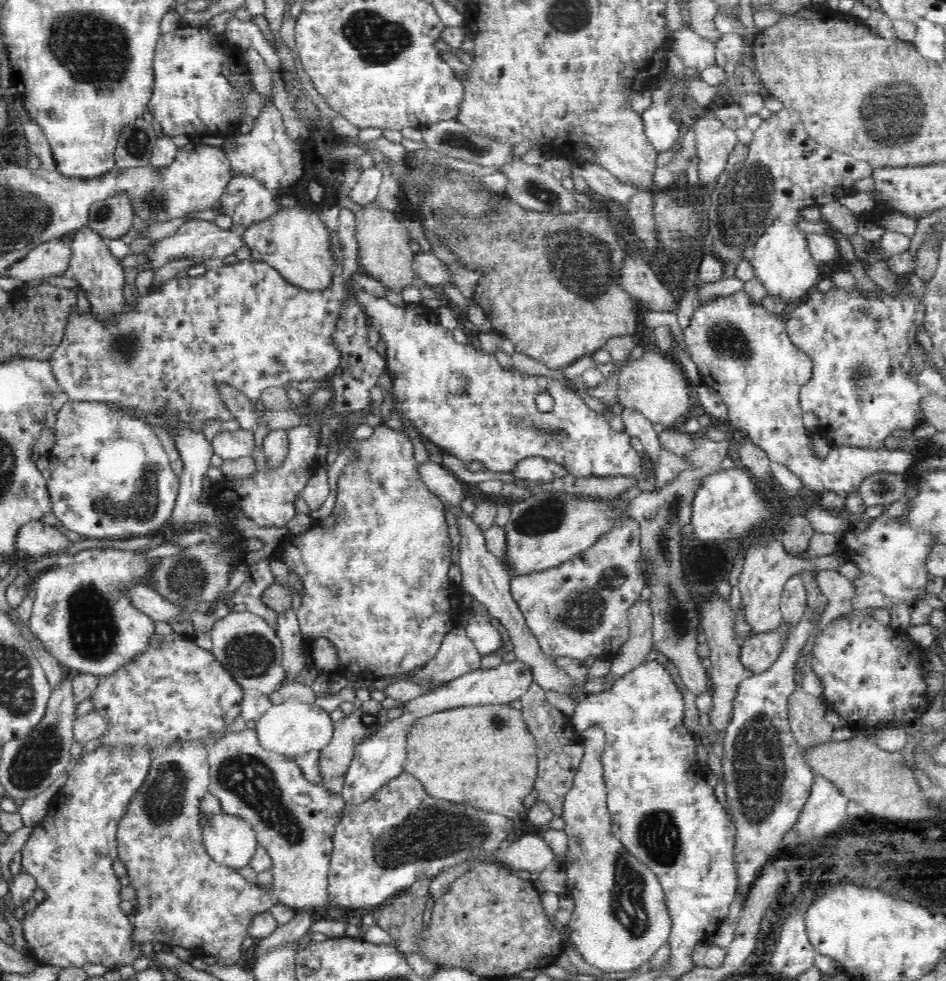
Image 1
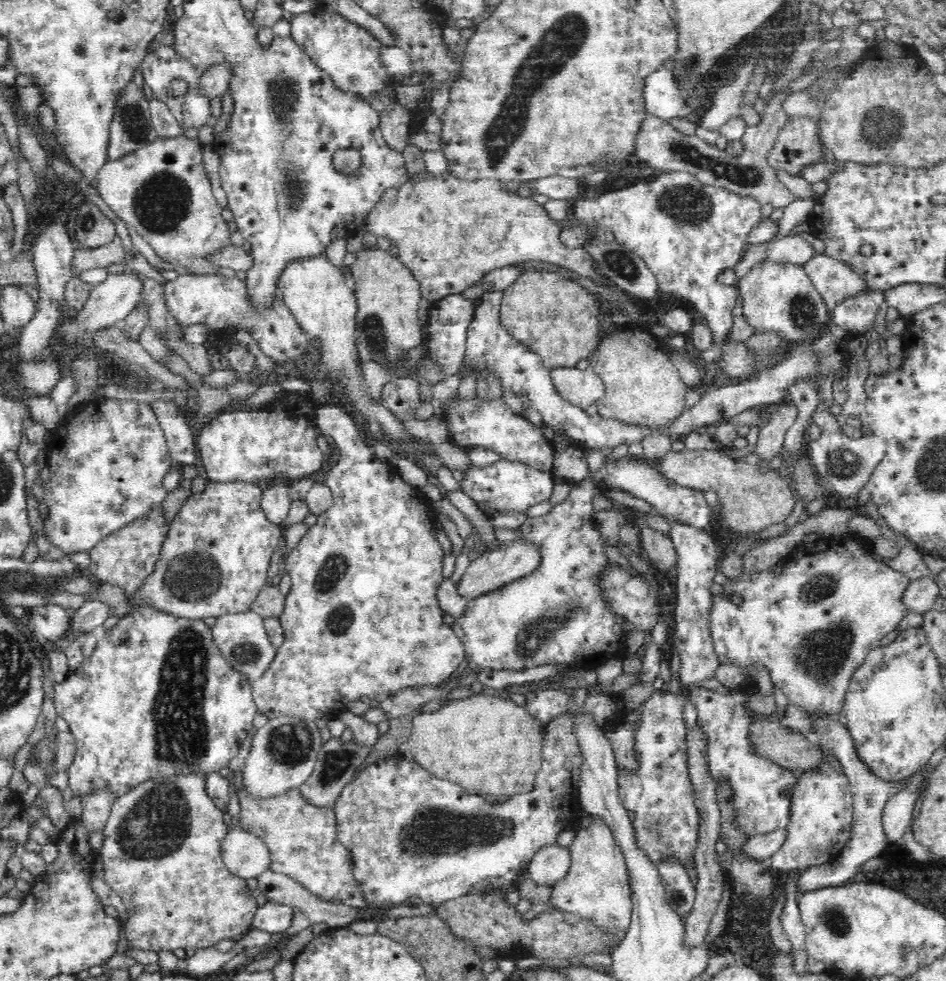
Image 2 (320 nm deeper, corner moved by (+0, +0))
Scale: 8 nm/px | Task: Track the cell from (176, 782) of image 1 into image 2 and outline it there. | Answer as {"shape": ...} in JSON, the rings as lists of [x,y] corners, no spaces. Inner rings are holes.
{"shape":[[[194,771],[188,774],[158,775],[146,779],[138,786],[132,787],[132,790],[120,795],[112,805],[109,819],[106,826],[104,826],[104,840],[99,856],[104,866],[104,880],[122,897],[127,907],[127,922],[124,932],[126,932],[128,951],[153,951],[158,953],[162,952],[162,950],[173,952],[179,948],[194,948],[196,951],[205,950],[213,948],[222,940],[238,941],[252,929],[254,916],[259,908],[256,903],[256,895],[254,895],[254,891],[248,888],[246,879],[232,874],[222,860],[221,842],[224,840],[229,828],[224,823],[224,819],[222,819],[224,811],[218,808],[212,798],[208,796],[206,776],[207,774],[204,771]]]}

